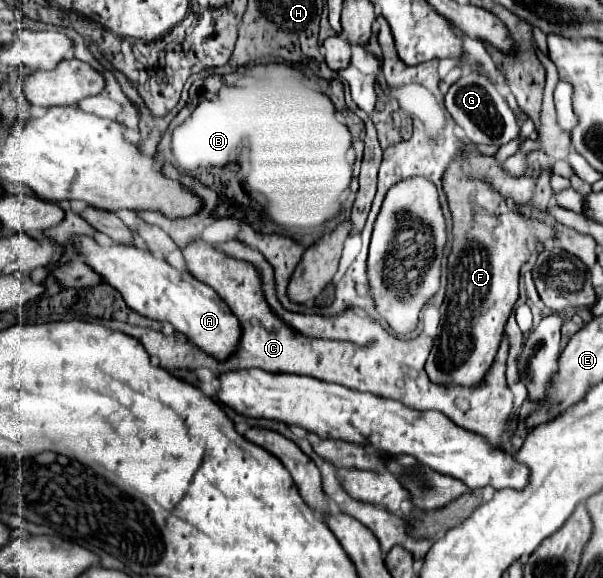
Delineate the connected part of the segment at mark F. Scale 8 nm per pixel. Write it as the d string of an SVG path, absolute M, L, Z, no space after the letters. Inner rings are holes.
M453 162L449 170L445 172L443 178L445 194L449 200L449 208L453 214L453 246L449 254L449 264L447 264L447 296L441 306L441 324L439 324L439 334L435 338L433 350L427 358L425 370L431 382L451 386L473 386L481 382L481 378L487 374L489 366L493 364L493 358L497 354L505 322L517 302L519 296L519 268L523 262L529 258L527 250L527 236L535 234L539 240L553 238L553 228L537 222L537 220L527 220L521 216L517 210L509 208L507 202L493 192L487 184L469 180L463 172L463 162Z

